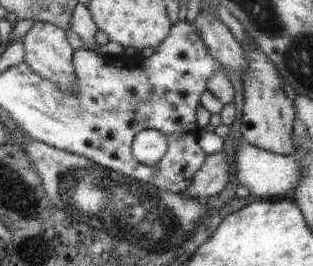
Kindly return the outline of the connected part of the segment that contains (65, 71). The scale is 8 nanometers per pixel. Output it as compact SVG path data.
M34 21L22 40L26 64L31 65L46 80L58 84L62 90L66 92L78 90L78 85L76 85L76 80L78 80L76 78L76 68L72 64L72 58L74 58L76 50L70 46L70 40L68 40L68 36L66 36L63 28L48 21Z

